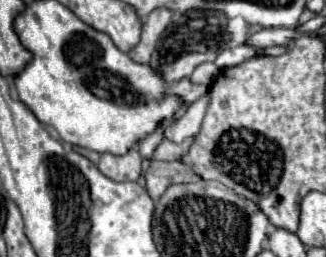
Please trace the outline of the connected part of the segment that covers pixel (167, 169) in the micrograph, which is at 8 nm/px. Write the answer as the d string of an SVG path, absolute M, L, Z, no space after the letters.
M151 161L145 171L145 185L151 199L159 199L171 183L193 183L199 177L179 161Z

